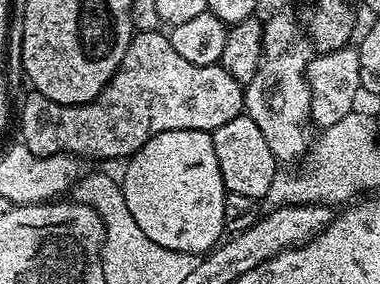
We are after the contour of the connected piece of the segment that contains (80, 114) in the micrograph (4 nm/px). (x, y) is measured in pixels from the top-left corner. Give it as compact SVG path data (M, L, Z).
M162 31L135 32L113 78L88 104L58 104L37 91L25 97L19 112L21 144L34 156L92 156L95 160L115 160L118 156L130 158L145 146L145 142L162 132L201 130L212 133L233 118L244 115L243 89L244 85L239 84L222 64L193 66L193 62L181 58L181 54L173 50L170 35Z

